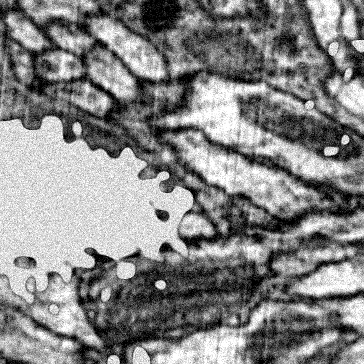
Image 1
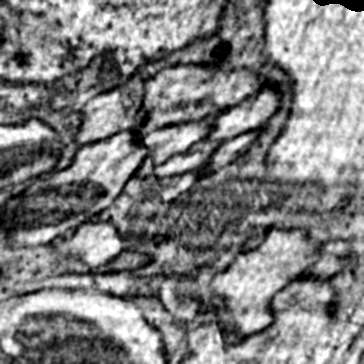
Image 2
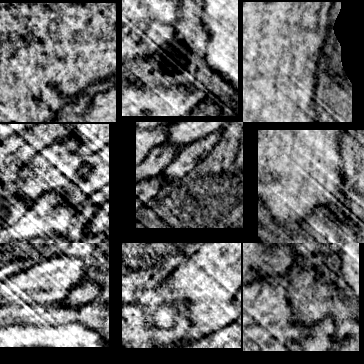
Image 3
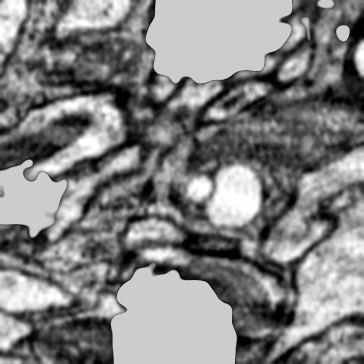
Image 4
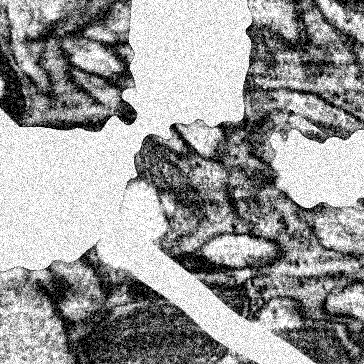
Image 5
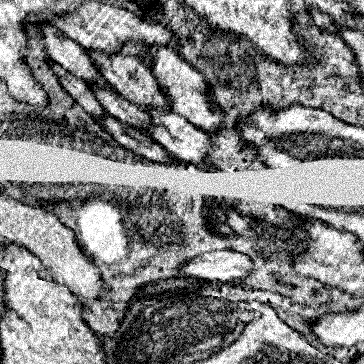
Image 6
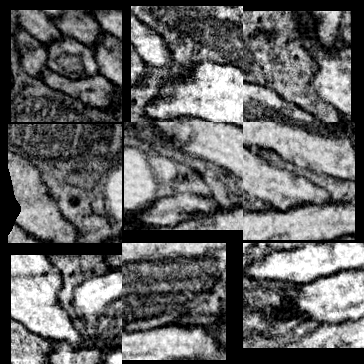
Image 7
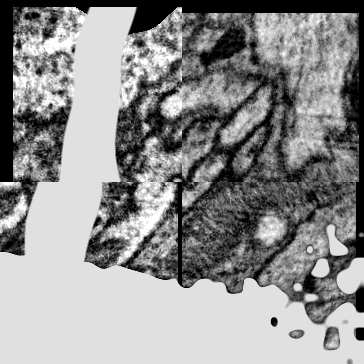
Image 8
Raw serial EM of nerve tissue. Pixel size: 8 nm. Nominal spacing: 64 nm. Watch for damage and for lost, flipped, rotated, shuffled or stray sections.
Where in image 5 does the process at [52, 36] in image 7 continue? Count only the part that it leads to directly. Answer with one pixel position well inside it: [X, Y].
[102, 60]

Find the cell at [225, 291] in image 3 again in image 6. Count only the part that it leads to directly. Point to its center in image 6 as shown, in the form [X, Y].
[0, 219]

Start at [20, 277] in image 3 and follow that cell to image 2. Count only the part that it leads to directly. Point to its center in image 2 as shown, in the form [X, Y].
[96, 243]

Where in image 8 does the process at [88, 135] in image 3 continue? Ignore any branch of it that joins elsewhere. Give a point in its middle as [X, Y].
[217, 96]

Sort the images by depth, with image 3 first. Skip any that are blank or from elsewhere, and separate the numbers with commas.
3, 2, 8, 6, 5, 4, 1, 7

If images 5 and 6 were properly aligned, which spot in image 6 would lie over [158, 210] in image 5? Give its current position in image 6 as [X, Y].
[118, 232]

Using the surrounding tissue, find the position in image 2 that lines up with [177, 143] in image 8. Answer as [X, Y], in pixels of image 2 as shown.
[171, 118]

